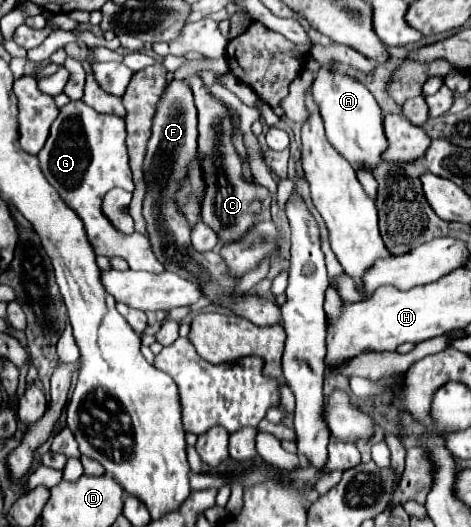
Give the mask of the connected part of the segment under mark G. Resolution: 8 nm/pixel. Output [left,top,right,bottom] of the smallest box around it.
[37,100,165,274]

